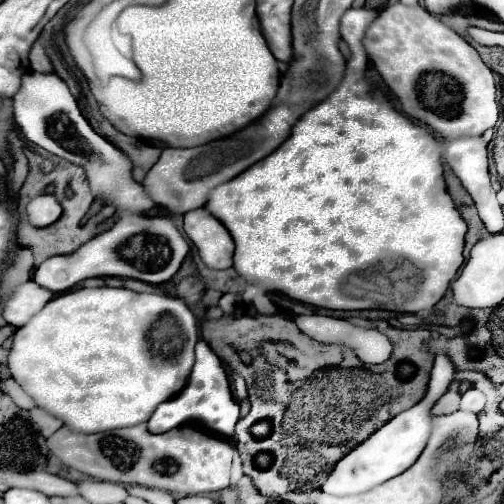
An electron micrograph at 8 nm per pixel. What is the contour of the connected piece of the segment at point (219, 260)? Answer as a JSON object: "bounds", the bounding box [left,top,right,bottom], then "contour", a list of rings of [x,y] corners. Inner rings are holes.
{"bounds":[184,208,234,270],"contour":[[[196,208],[184,214],[184,232],[196,244],[200,258],[208,268],[224,270],[232,266],[234,240],[226,226],[208,214],[206,208]]]}

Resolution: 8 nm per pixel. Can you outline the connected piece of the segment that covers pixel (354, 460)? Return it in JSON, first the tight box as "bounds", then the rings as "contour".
{"bounds":[322,354,456,492],"contour":[[[438,354],[434,368],[432,368],[432,378],[430,378],[426,396],[410,410],[394,416],[380,430],[376,430],[370,438],[366,438],[362,444],[358,444],[350,454],[346,454],[344,460],[340,460],[334,466],[332,474],[324,482],[322,490],[324,492],[344,492],[350,486],[350,492],[364,492],[364,490],[370,490],[370,488],[402,474],[404,470],[408,470],[418,460],[422,450],[426,448],[426,442],[432,432],[432,418],[434,418],[432,406],[440,400],[440,396],[444,396],[450,382],[454,380],[454,374],[456,374],[456,368],[454,368],[452,360],[446,354]]]}

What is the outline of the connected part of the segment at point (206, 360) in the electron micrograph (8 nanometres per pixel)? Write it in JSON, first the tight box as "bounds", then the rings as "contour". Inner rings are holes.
{"bounds":[148,340,240,436],"contour":[[[198,340],[198,344],[196,344],[196,364],[192,368],[192,374],[190,374],[186,388],[178,396],[162,402],[156,408],[156,412],[148,420],[148,430],[152,434],[162,434],[162,432],[168,432],[176,426],[182,426],[184,422],[194,420],[194,422],[202,422],[208,430],[212,430],[216,434],[234,436],[234,426],[236,426],[238,418],[240,418],[240,406],[232,398],[228,376],[222,368],[220,358],[210,350],[210,346],[204,340]],[[220,396],[222,396],[222,410],[218,406]]]}

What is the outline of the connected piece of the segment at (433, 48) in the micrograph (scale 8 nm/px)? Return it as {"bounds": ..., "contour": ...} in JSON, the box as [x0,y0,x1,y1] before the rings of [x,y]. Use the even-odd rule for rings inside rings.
{"bounds":[364,2,498,138],"contour":[[[400,2],[386,6],[366,30],[364,46],[382,80],[400,100],[402,110],[410,118],[424,122],[442,138],[482,136],[488,128],[494,128],[498,120],[494,72],[482,62],[480,54],[472,44],[468,44],[450,26],[432,16],[424,6],[404,6]]]}

